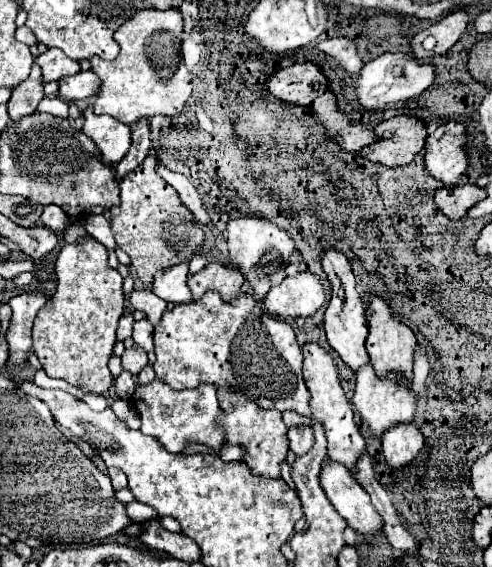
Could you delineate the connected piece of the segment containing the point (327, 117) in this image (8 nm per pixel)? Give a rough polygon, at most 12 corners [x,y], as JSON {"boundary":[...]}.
{"boundary":[[332,91],[310,107],[344,151],[376,141],[374,129],[350,121]]}

